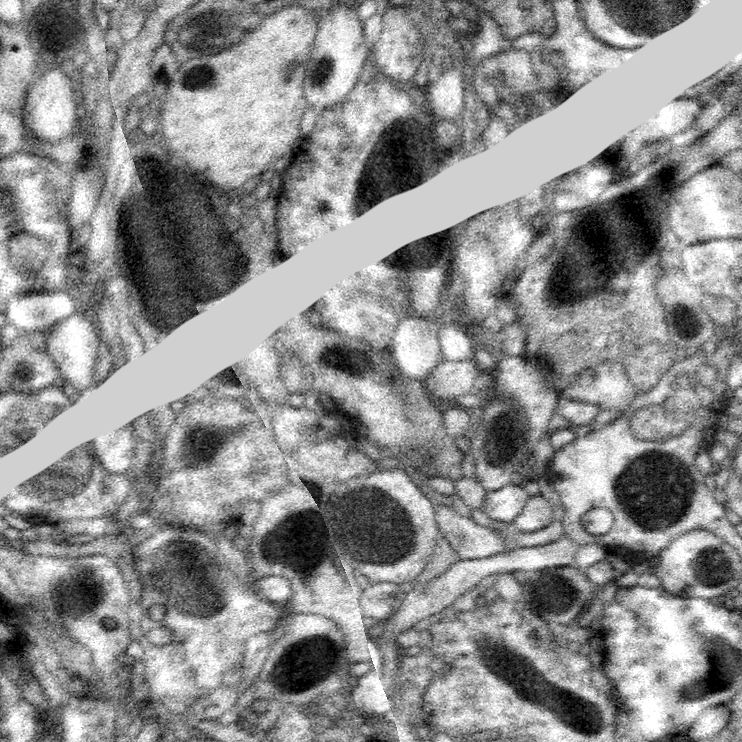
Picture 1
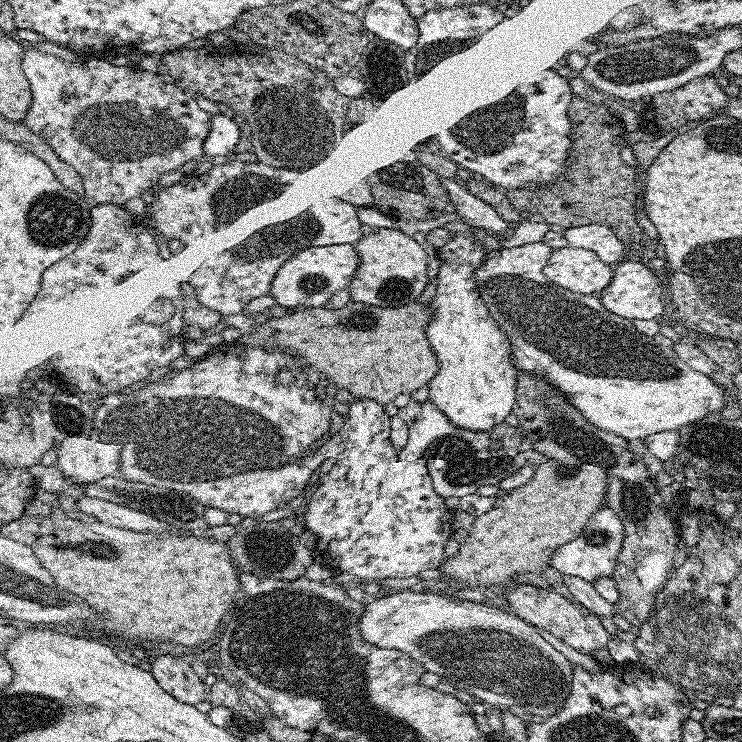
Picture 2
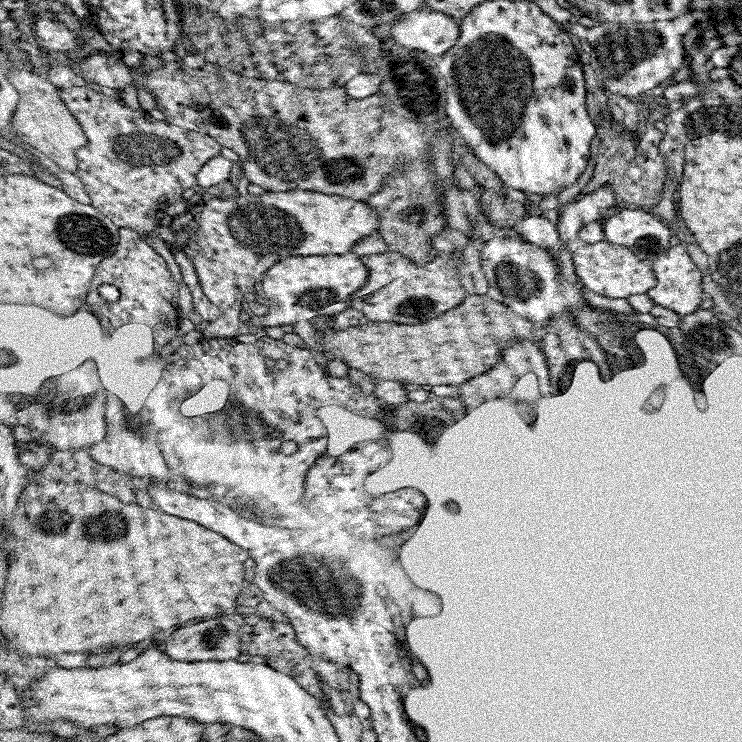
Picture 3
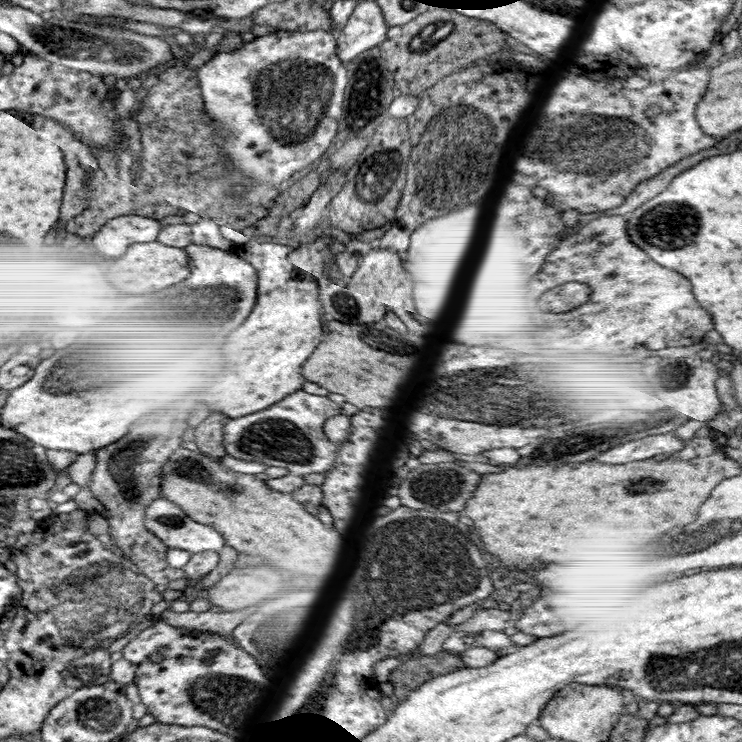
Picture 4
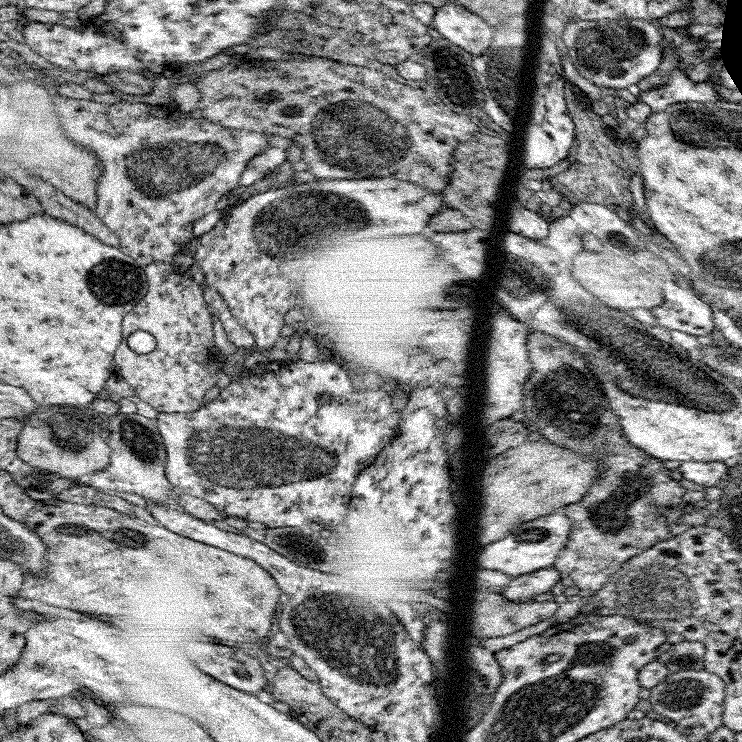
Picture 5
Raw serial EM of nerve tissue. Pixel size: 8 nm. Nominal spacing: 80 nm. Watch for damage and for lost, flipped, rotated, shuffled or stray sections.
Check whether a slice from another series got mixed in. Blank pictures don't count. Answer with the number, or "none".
1

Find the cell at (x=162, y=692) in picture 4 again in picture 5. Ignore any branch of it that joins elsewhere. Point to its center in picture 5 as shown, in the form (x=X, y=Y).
(x=542, y=709)

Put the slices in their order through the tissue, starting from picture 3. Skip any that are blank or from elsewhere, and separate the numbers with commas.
3, 5, 2, 4

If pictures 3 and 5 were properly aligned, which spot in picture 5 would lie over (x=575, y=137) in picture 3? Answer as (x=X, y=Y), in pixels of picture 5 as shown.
(x=561, y=130)

